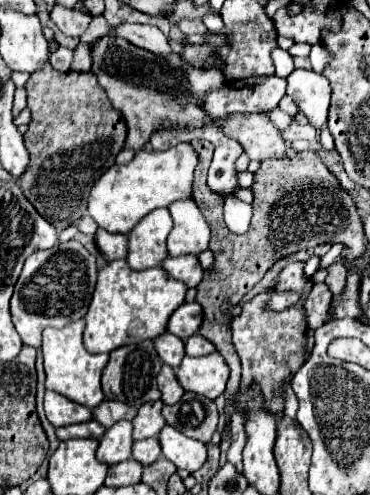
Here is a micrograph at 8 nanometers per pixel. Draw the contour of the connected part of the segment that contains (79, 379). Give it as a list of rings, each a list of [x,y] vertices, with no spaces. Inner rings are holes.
[[[73,321],[61,329],[45,329],[43,331],[43,361],[45,361],[45,387],[65,395],[71,401],[77,401],[79,405],[85,405],[89,409],[97,407],[103,401],[103,391],[101,391],[101,371],[109,359],[109,355],[91,355],[85,351],[81,333],[83,333],[85,321]]]

